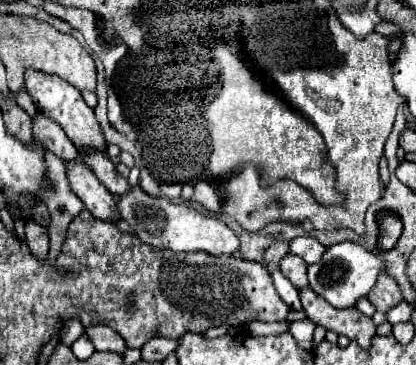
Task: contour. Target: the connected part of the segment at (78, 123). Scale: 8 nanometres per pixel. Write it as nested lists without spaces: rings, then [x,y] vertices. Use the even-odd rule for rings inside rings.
[[[26,70],[26,90],[28,94],[34,98],[36,106],[54,122],[58,122],[66,136],[76,144],[80,154],[86,154],[90,150],[98,150],[98,152],[106,152],[106,140],[102,136],[100,124],[94,116],[94,110],[86,106],[82,94],[68,82],[64,82],[62,78],[50,76],[50,74],[40,74],[36,70]]]

